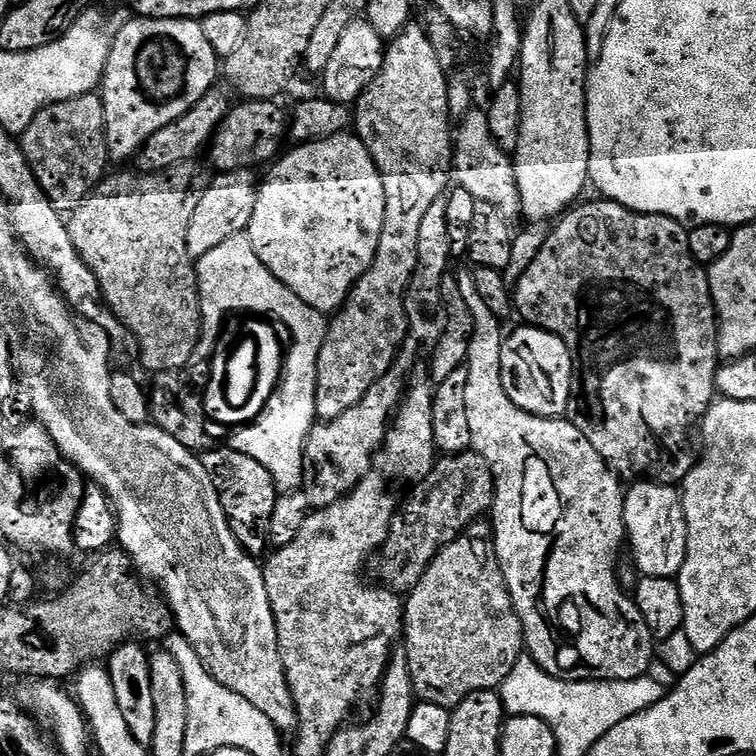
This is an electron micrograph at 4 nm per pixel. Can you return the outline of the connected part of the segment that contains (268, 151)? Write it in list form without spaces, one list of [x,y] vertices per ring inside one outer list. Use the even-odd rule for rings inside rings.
[[[245,99],[240,103],[244,104],[233,103],[229,107],[226,118],[217,126],[206,152],[206,156],[212,159],[211,167],[216,167],[217,173],[256,170],[259,164],[267,165],[275,161],[285,147],[284,136],[286,140],[290,132],[289,113],[283,112],[276,100]]]

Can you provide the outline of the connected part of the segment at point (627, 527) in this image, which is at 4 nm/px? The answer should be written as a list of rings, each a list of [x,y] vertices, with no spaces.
[[[636,482],[631,489],[627,489],[624,498],[624,531],[626,533],[627,543],[632,543],[632,556],[636,559],[636,564],[640,567],[638,570],[640,576],[671,576],[673,578],[679,577],[682,570],[682,562],[686,558],[686,542],[688,541],[688,527],[686,526],[686,514],[684,513],[684,502],[681,493],[677,491],[671,484],[662,484],[659,482]]]

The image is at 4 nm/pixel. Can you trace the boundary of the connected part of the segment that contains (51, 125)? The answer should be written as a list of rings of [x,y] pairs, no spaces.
[[[93,94],[46,106],[36,115],[34,122],[30,122],[18,143],[24,149],[24,156],[44,191],[44,197],[57,212],[71,214],[100,185],[109,171],[103,99]]]

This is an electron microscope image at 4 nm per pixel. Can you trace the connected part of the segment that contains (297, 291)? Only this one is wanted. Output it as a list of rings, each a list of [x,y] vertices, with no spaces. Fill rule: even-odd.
[[[351,131],[336,132],[333,136],[327,136],[321,140],[309,140],[307,144],[293,147],[293,149],[293,152],[285,151],[267,169],[267,171],[269,170],[268,177],[265,180],[263,177],[262,183],[257,187],[254,218],[250,218],[250,226],[246,235],[258,259],[272,271],[274,278],[282,281],[301,302],[310,306],[313,312],[335,314],[344,307],[344,303],[347,302],[348,296],[352,292],[352,287],[362,278],[362,274],[366,274],[366,270],[376,257],[378,242],[382,238],[384,215],[386,214],[386,194],[382,186],[382,178],[370,150],[360,140],[359,135],[353,134]]]

